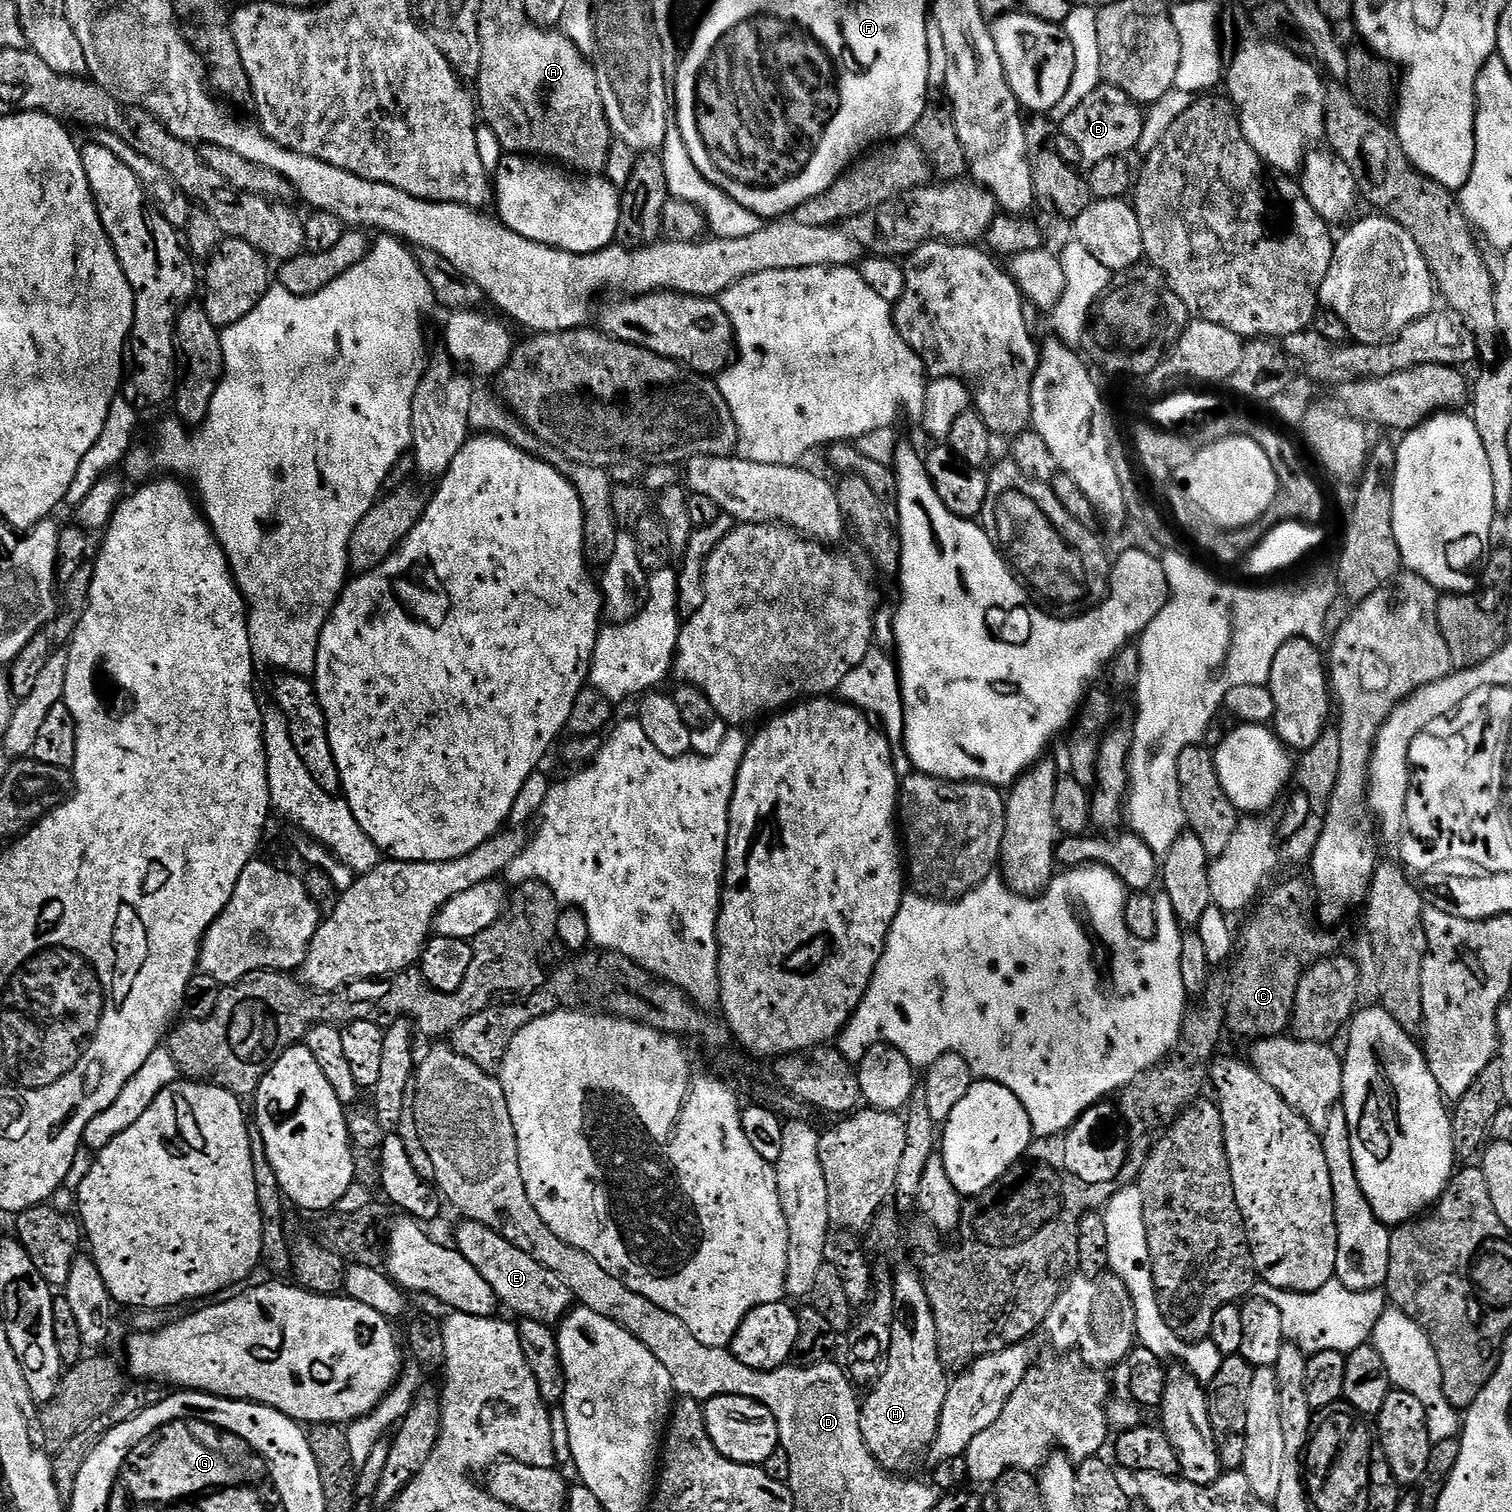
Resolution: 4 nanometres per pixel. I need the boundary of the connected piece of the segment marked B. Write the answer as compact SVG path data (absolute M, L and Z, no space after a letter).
M1101 83L1088 97L1083 98L1078 106L1062 123L1062 129L1068 140L1080 151L1085 165L1091 166L1105 158L1127 157L1140 144L1144 136L1144 116L1141 105L1134 103L1122 90L1112 84Z

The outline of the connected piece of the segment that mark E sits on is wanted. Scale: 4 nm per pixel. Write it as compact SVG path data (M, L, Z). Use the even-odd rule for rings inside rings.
M461 1219L459 1223L460 1225L456 1228L454 1246L462 1254L462 1258L466 1258L466 1262L470 1262L470 1266L474 1266L474 1270L478 1270L478 1274L482 1274L482 1278L486 1278L490 1290L494 1290L497 1301L503 1307L505 1304L510 1311L517 1312L517 1317L542 1322L549 1326L559 1325L560 1321L572 1311L574 1301L570 1290L566 1290L565 1284L551 1270L546 1270L546 1266L538 1266L538 1262L534 1262L534 1258L530 1258L530 1254L522 1254L522 1250L518 1250L518 1246L510 1246L510 1242L506 1242L494 1230L482 1226L482 1222Z

